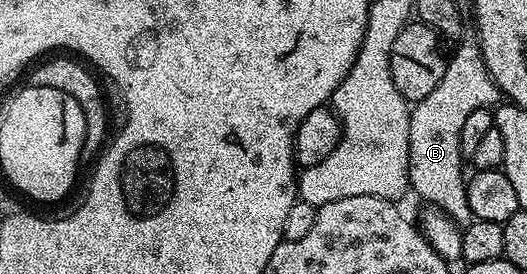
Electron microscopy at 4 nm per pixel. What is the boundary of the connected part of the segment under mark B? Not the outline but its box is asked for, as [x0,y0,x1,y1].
[408,39,504,227]

